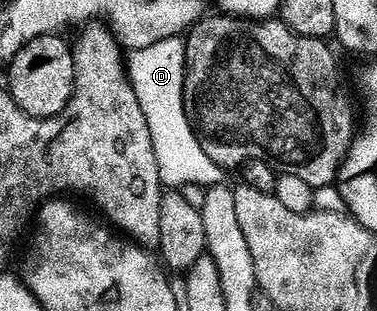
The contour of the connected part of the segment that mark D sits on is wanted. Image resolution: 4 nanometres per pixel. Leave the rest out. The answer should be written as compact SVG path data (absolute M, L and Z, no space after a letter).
M182 37L162 40L152 47L135 50L127 62L127 76L138 92L141 110L148 119L158 173L162 185L180 189L182 185L212 187L221 182L222 171L204 151L188 110L188 84L186 70L189 66L189 48Z

